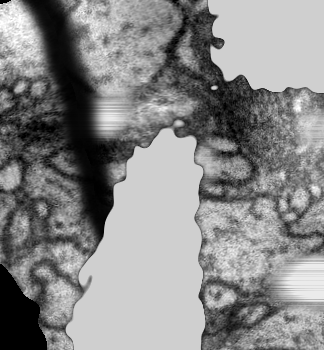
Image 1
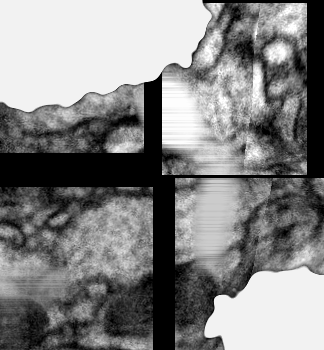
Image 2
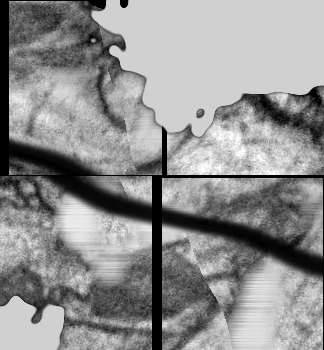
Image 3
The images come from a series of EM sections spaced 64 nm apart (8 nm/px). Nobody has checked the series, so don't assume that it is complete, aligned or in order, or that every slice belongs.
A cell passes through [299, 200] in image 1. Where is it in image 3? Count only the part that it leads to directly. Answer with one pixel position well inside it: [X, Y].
[7, 190]

